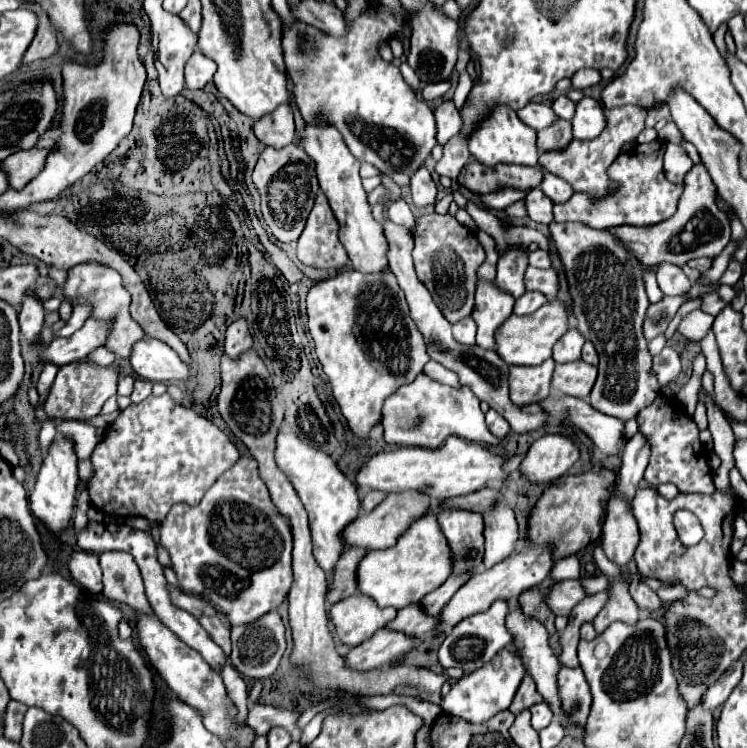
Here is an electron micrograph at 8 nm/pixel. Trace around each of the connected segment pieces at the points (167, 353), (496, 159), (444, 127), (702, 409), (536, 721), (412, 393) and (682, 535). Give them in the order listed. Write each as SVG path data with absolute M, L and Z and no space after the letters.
M145 337L133 347L131 365L139 377L151 383L171 383L191 379L191 371L179 359L179 355L169 345L153 337Z
M499 105L493 107L493 111L481 119L475 125L475 131L467 137L469 141L469 151L471 155L483 163L483 165L497 165L497 163L515 163L515 165L529 165L535 167L539 153L537 153L537 131L529 129L525 123L521 123L521 119L517 117L517 113L513 109L509 109L507 105Z
M443 101L439 107L435 107L435 119L437 119L437 141L445 145L453 135L461 131L461 113L453 105L453 101Z
M702 398L697 402L696 410L692 419L697 424L699 430L704 430L708 428L708 418L706 414L706 407L704 406L704 402Z
M545 701L533 705L529 711L531 711L531 715L533 715L531 725L533 725L537 731L543 729L543 727L547 727L547 725L551 723L551 719L553 719L553 711L549 709L549 705L545 705Z
M425 373L417 375L413 383L403 385L385 399L383 405L383 427L385 441L393 445L415 445L425 449L437 449L445 443L447 437L457 435L465 441L473 441L485 447L499 445L503 439L493 437L485 425L485 415L479 407L479 399L469 387L451 387L429 379Z
M677 511L675 527L677 527L679 539L684 545L695 545L703 538L704 531L701 524L690 512Z

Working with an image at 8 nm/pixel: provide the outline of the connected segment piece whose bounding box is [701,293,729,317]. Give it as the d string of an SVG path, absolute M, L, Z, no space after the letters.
M711 293L711 295L703 295L703 307L701 307L701 309L703 309L705 313L709 313L709 315L715 317L715 315L721 313L721 309L727 307L727 305L729 305L729 303L727 303L727 301L721 301L717 293Z

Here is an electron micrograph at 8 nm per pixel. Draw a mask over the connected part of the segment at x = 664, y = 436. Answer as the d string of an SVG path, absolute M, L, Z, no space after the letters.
M659 395L653 405L639 411L639 431L651 443L651 461L645 469L645 481L651 487L657 487L661 483L675 483L681 493L713 493L715 485L711 467L705 459L705 451L699 437L695 437L697 431L683 431L687 419L689 417L677 409L677 403L663 395Z

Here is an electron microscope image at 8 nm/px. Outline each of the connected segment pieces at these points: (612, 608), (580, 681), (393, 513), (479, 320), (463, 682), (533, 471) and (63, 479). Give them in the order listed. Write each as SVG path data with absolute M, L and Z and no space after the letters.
M597 543L593 547L593 561L597 565L597 569L609 579L609 601L605 603L605 609L601 609L601 613L593 619L593 627L597 633L603 633L613 621L625 621L625 623L635 623L639 619L639 609L637 603L633 601L633 597L629 595L627 583L623 579L623 571L619 565L613 565L613 561L609 561L601 549L601 543Z
M561 667L561 673L557 675L557 687L561 693L561 707L565 709L565 713L569 711L571 721L581 723L585 727L591 711L591 691L581 667Z
M405 491L405 493L389 493L385 497L385 501L381 501L371 513L361 513L357 517L357 521L351 521L351 525L347 525L341 531L341 537L345 541L345 547L361 547L365 551L373 551L373 549L387 549L391 547L397 537L401 533L405 533L405 529L411 525L413 517L425 515L427 509L431 507L431 501L427 495L417 493L417 491Z
M481 279L475 293L473 319L477 323L477 345L483 349L495 349L495 331L513 313L513 295L499 289L493 281Z
M501 649L497 653L497 657L493 657L493 661L485 663L481 669L461 677L449 691L447 697L443 697L443 711L455 717L461 717L465 721L471 723L483 723L489 717L493 717L495 713L507 709L513 701L513 695L521 683L521 679L525 677L525 667L521 663L521 659L517 659L515 655L511 655L507 649Z
M545 435L537 439L521 461L521 475L529 483L549 485L569 473L579 459L577 445L563 435Z
M59 437L51 443L47 457L43 459L37 483L33 493L29 495L31 511L35 517L39 517L47 529L53 535L59 535L67 529L71 517L73 517L73 503L75 503L75 485L79 481L77 473L77 453L75 453L75 441L67 437Z

